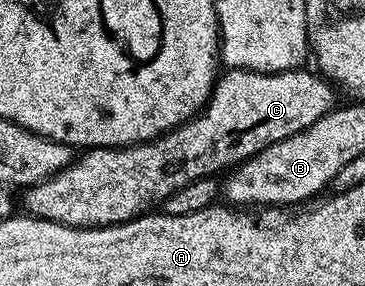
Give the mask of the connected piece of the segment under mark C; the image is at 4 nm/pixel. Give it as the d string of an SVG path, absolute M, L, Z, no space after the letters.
M228 68L216 80L207 104L184 125L140 145L86 150L67 168L24 192L26 212L74 229L104 229L152 212L173 191L181 191L181 187L189 187L202 177L215 177L222 169L242 165L265 147L305 131L336 108L332 82L308 69L255 73Z

